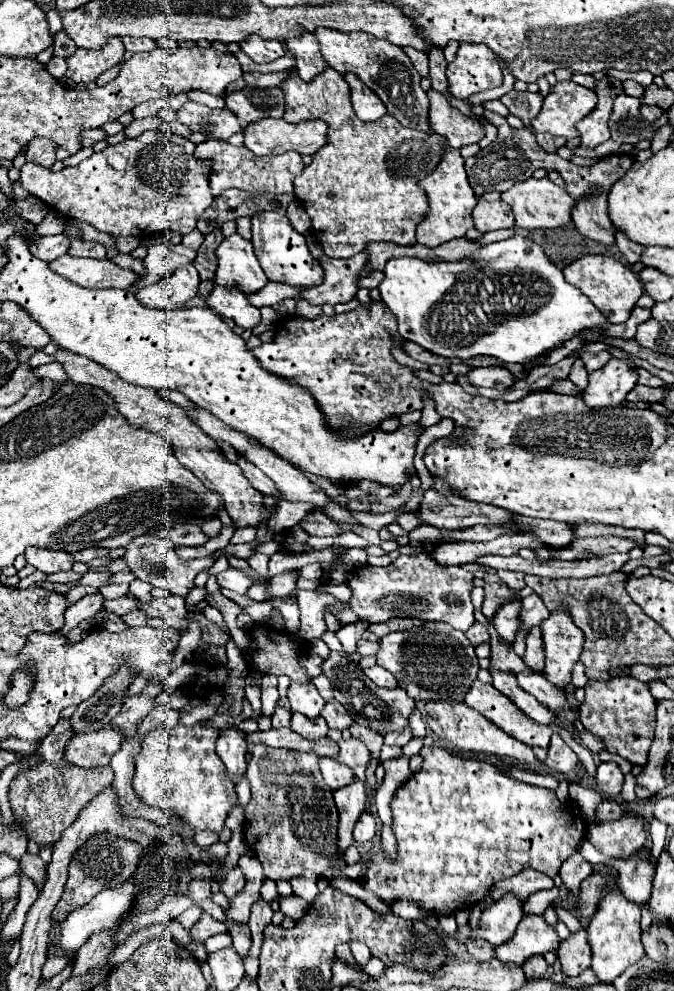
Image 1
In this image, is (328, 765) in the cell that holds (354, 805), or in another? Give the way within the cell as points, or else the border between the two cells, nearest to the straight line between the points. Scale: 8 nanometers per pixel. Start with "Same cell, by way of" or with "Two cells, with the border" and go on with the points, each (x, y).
Two cells, with the border (332, 791), (343, 789), (343, 786), (351, 785), (355, 781), (356, 777)

